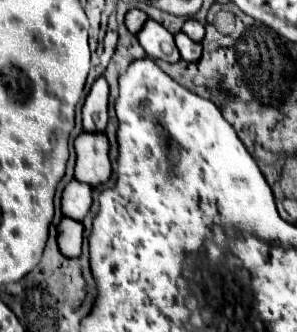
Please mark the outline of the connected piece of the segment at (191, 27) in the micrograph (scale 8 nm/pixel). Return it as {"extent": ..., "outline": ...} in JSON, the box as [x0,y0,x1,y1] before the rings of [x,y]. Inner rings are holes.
{"extent":[183,18,205,42],"outline":[[[189,18],[185,24],[183,24],[183,32],[193,40],[193,42],[201,42],[203,36],[205,36],[205,26],[193,18]]]}

